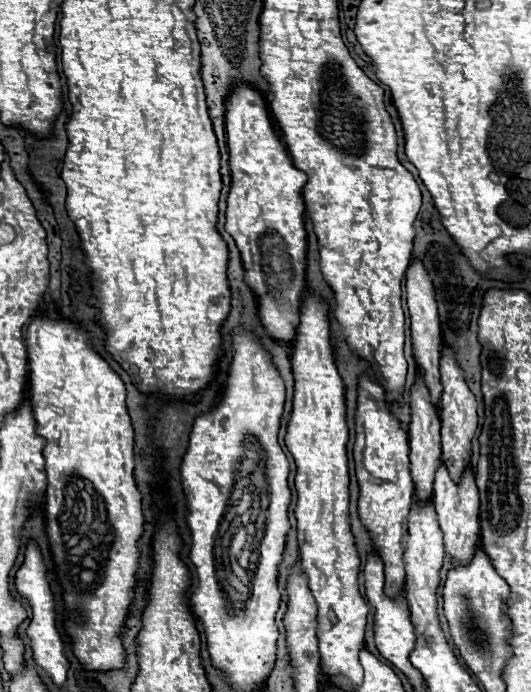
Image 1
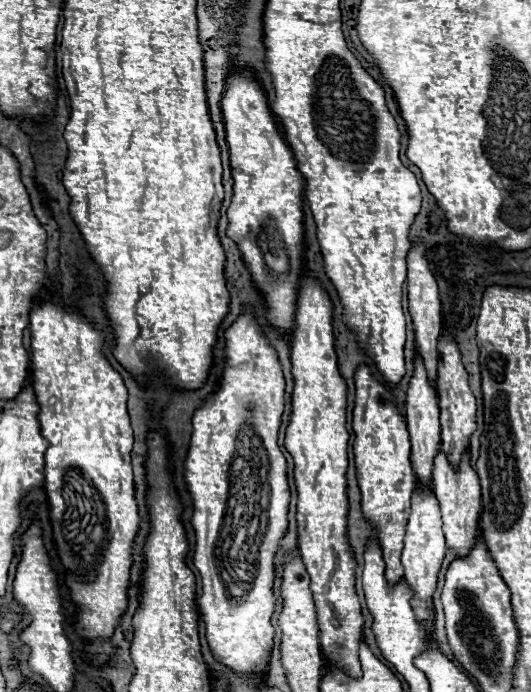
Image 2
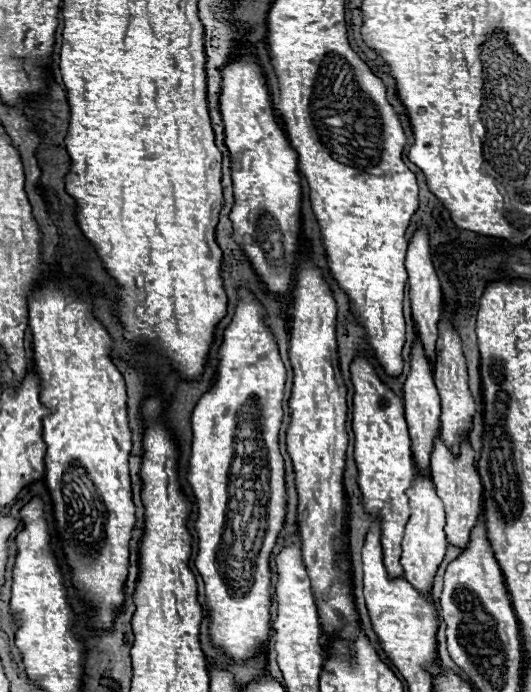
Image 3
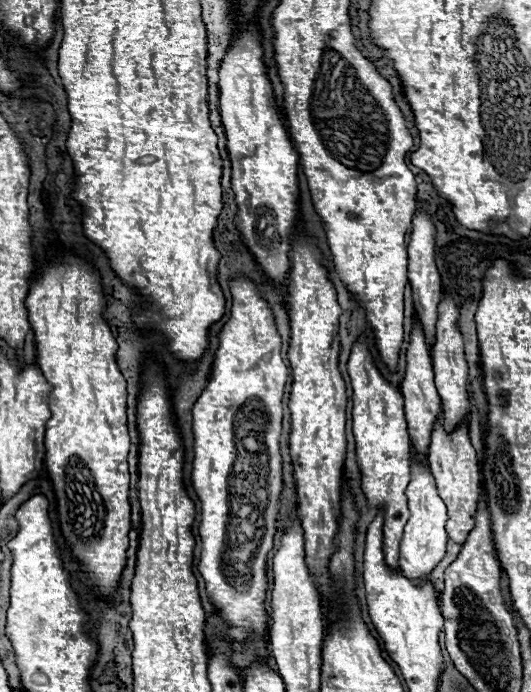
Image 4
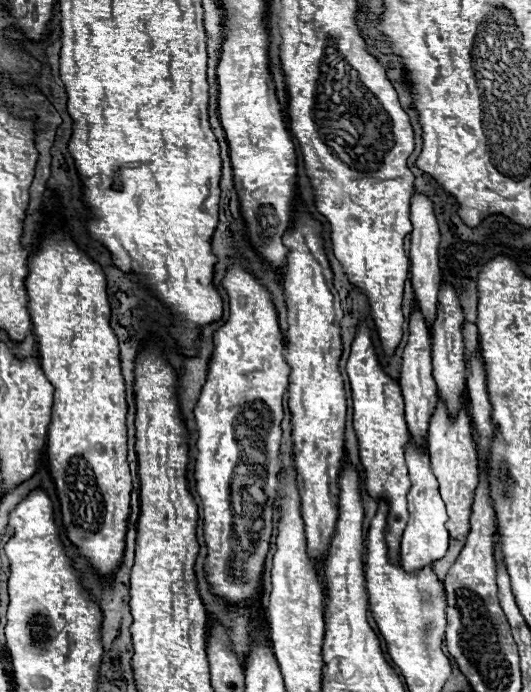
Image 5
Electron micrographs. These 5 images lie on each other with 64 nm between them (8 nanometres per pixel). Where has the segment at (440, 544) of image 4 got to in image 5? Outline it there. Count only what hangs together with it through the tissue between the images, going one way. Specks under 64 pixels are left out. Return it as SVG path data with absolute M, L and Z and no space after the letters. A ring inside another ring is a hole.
M410 442L406 448L406 464L410 470L410 492L408 492L408 510L410 510L410 520L404 528L402 536L402 546L400 546L400 564L406 572L418 572L424 566L432 566L436 560L444 558L448 550L448 532L446 532L446 508L438 492L438 482L430 470L430 458L426 448L420 448Z

